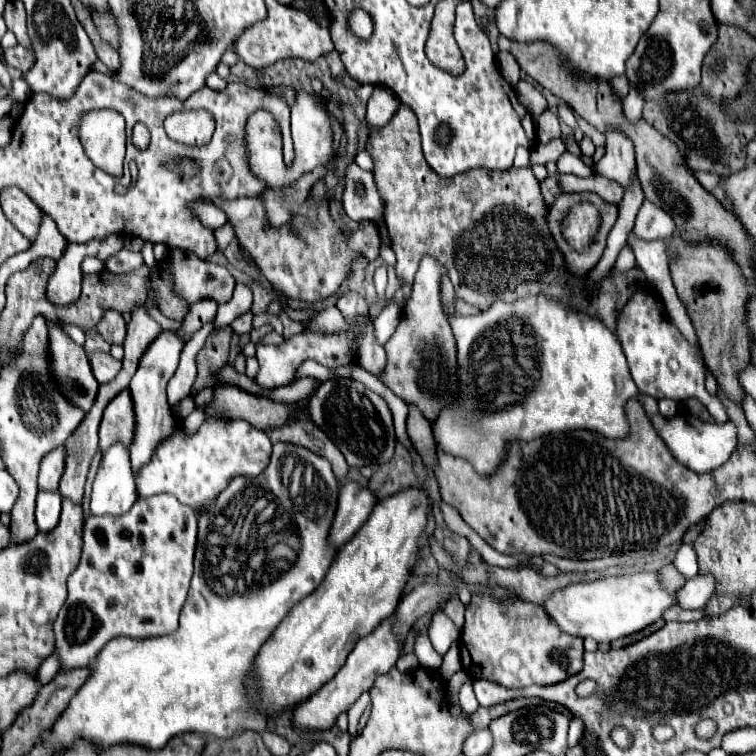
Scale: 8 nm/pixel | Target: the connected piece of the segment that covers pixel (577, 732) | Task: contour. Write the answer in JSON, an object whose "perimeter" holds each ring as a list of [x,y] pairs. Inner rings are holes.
{"perimeter":[[[572,717],[569,724],[569,731],[567,737],[568,748],[576,746],[580,742],[580,738],[583,734],[584,725],[581,719]]]}

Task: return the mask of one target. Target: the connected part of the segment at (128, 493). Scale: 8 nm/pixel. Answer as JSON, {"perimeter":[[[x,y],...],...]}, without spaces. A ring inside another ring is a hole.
{"perimeter":[[[121,443],[111,445],[101,459],[91,493],[93,515],[121,515],[137,501],[129,451]]]}

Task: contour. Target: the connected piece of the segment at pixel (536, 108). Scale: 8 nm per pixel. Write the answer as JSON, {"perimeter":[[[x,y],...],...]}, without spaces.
{"perimeter":[[[519,81],[519,85],[515,87],[515,93],[517,93],[519,103],[521,103],[533,117],[539,117],[543,111],[547,111],[547,101],[545,101],[545,97],[543,97],[531,83]]]}

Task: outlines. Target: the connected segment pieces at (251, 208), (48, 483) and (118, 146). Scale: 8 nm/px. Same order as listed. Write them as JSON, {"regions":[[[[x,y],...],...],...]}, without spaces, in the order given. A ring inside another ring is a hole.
{"regions":[[[[209,199],[215,207],[223,209],[227,221],[233,225],[239,247],[251,255],[259,271],[267,281],[291,299],[301,299],[305,303],[315,303],[325,297],[331,297],[339,291],[339,285],[349,273],[349,263],[355,255],[363,255],[373,261],[379,257],[379,233],[371,223],[365,223],[359,231],[353,231],[349,237],[339,231],[333,223],[329,211],[319,215],[315,227],[307,227],[303,219],[295,219],[297,231],[291,231],[287,225],[273,229],[267,225],[265,209],[259,199]]],[[[57,447],[51,453],[47,453],[41,461],[41,471],[39,471],[39,489],[45,491],[57,491],[59,479],[65,471],[65,449]]],[[[89,111],[83,115],[79,135],[87,157],[111,175],[123,173],[125,121],[117,111]]]]}

